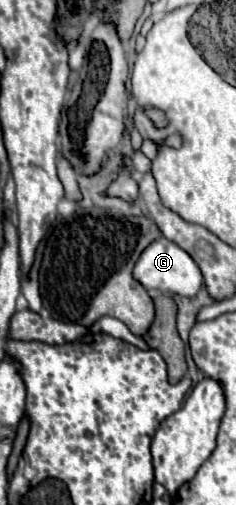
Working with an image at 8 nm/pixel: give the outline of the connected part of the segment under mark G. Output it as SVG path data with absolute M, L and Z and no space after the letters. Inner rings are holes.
M159 238L143 250L143 254L139 256L139 260L135 264L133 274L147 290L159 288L163 292L179 294L179 296L195 296L199 292L199 288L203 286L203 274L201 274L199 266L195 264L195 260L185 250L181 250L175 242L171 242L167 238Z

